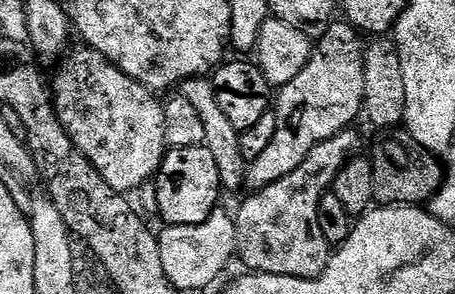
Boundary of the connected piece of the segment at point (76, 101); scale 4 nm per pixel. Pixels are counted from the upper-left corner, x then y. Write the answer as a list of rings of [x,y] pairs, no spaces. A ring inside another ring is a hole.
[[[86,46],[80,50],[66,54],[56,68],[57,76],[51,79],[51,102],[57,117],[73,144],[87,161],[91,161],[111,189],[122,193],[140,192],[146,186],[144,183],[156,176],[165,159],[167,144],[162,100],[127,77],[127,73],[107,61],[103,53]]]

